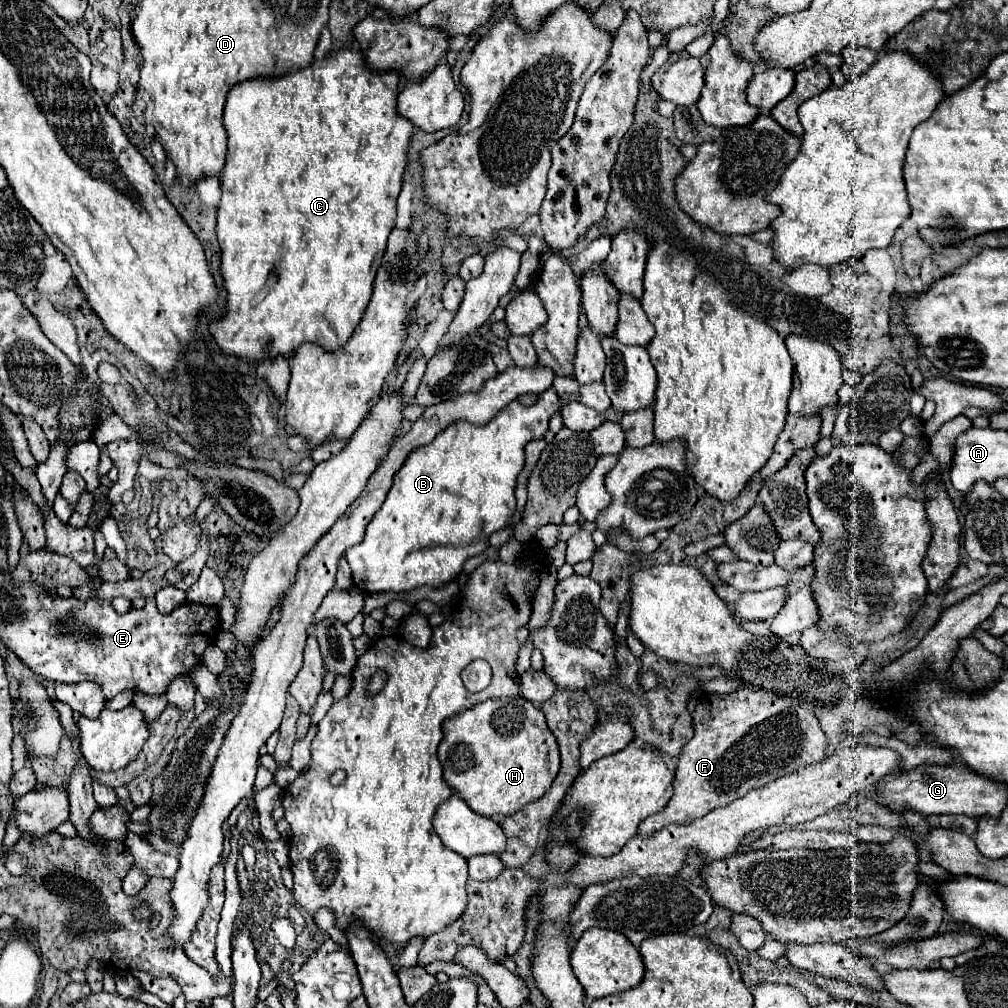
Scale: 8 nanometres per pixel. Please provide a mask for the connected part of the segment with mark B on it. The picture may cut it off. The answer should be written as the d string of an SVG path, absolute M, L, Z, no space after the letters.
M555 388L541 392L531 406L523 406L519 400L513 400L505 406L495 418L483 426L457 420L447 426L441 434L435 436L431 444L415 448L403 466L393 476L393 486L387 492L387 498L367 524L365 538L361 544L349 548L345 558L353 570L355 586L365 594L377 592L407 592L417 586L441 586L453 580L463 562L469 556L477 556L487 548L487 538L507 526L515 510L515 484L517 474L525 466L525 446L531 440L543 438L547 432L549 418L559 410L559 396Z

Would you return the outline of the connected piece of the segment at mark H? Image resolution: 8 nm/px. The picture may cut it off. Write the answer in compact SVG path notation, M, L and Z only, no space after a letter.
M523 696L513 698L489 698L451 716L443 722L443 740L439 744L439 760L443 766L445 782L465 798L465 802L485 816L515 814L531 800L541 798L559 770L559 746L553 732L547 726L541 708L535 708Z

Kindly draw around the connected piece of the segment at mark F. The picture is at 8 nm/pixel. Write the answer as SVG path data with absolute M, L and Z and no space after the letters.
M737 688L729 694L703 694L695 712L693 712L693 738L685 744L679 766L677 766L677 784L675 794L669 804L641 822L639 834L651 834L655 830L665 828L667 824L687 824L697 816L705 816L705 812L729 804L729 800L737 800L737 796L745 796L745 792L753 788L763 788L765 784L797 772L797 768L817 764L817 760L825 758L825 732L819 726L817 716L811 708L805 708L797 700L789 700L787 696L773 692L755 692L751 688Z

